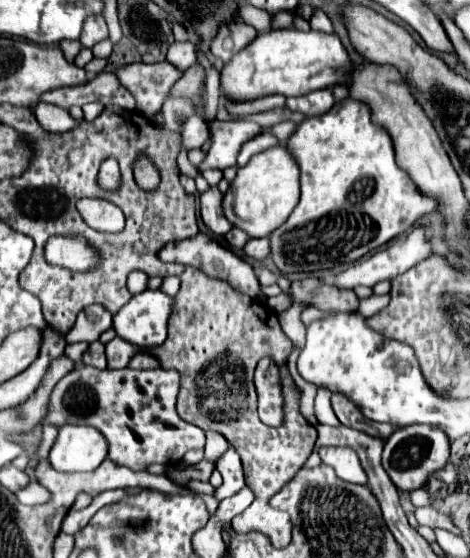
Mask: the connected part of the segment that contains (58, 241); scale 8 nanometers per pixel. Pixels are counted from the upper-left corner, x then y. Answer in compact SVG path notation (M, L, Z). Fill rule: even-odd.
M52 237L46 245L46 259L52 265L60 265L72 271L86 271L98 263L98 257L92 253L92 247L84 237Z

